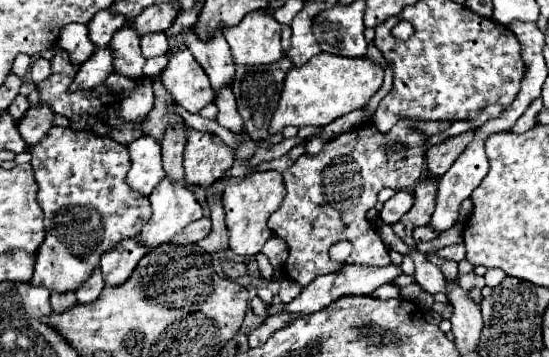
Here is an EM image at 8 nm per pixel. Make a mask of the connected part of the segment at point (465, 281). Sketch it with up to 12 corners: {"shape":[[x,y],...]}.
{"shape":[[473,272],[459,276],[461,288],[483,288],[485,280]]}

